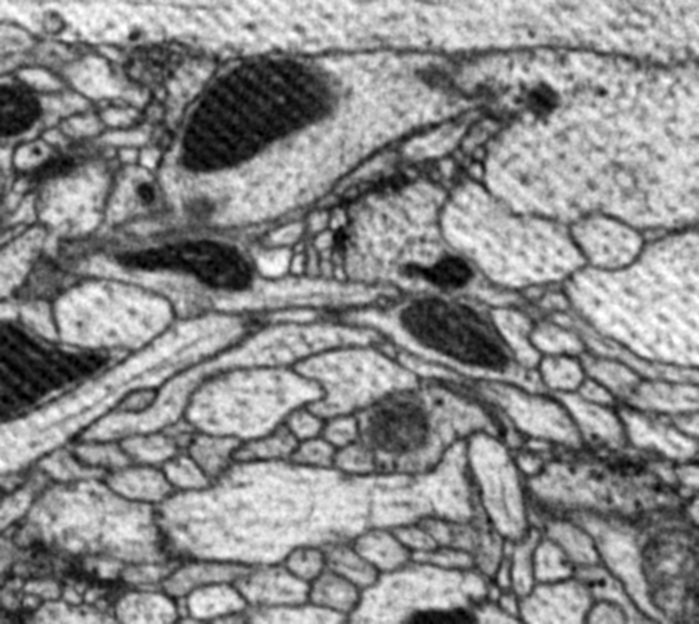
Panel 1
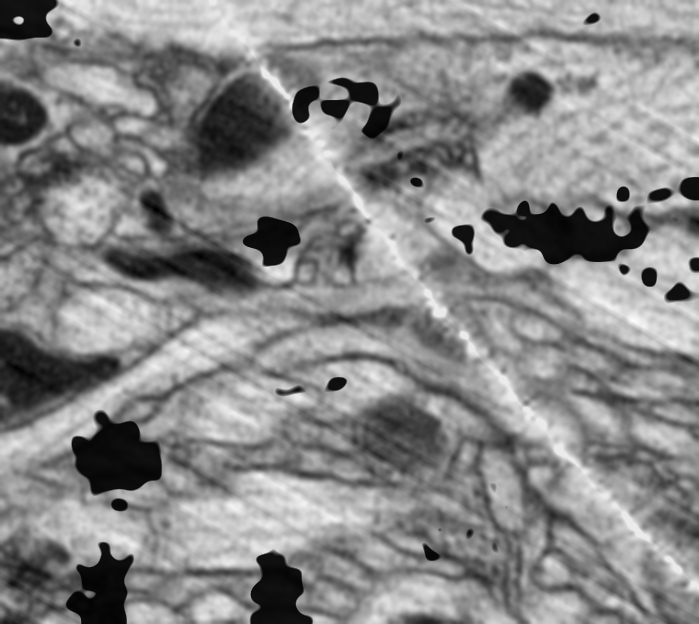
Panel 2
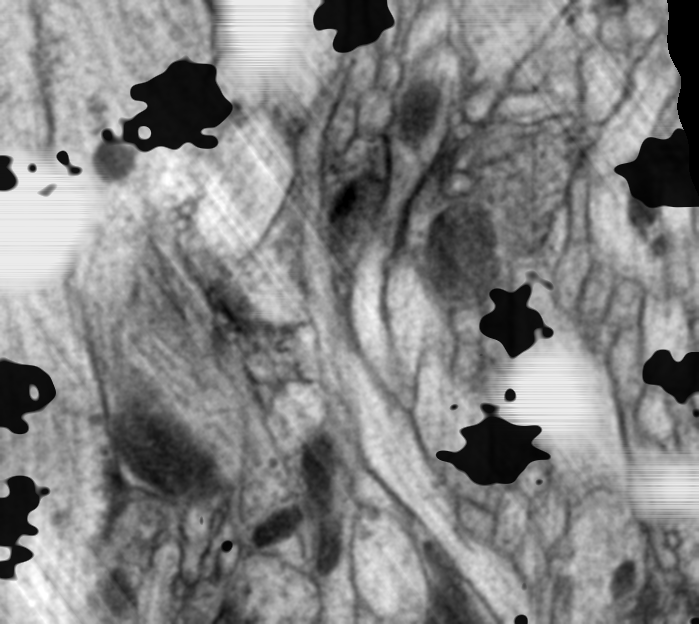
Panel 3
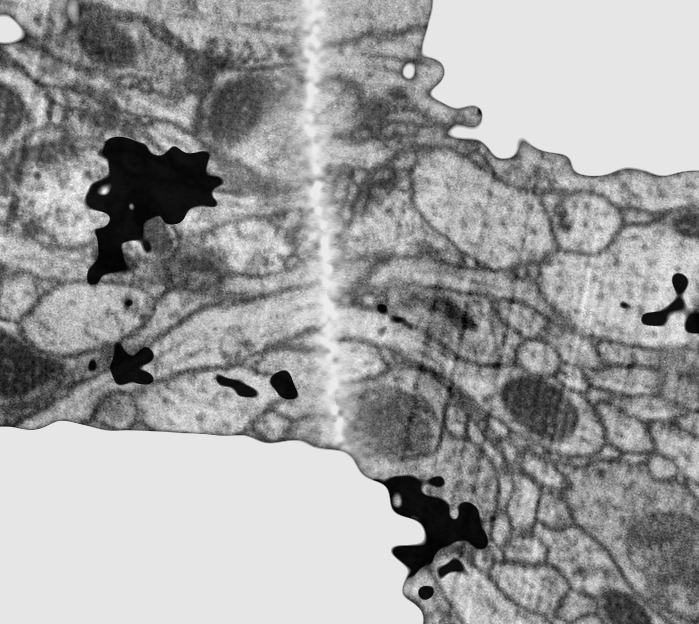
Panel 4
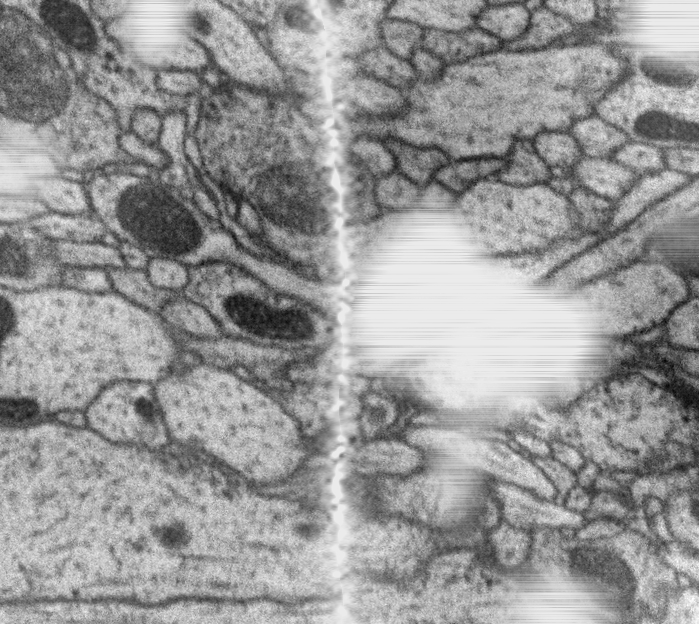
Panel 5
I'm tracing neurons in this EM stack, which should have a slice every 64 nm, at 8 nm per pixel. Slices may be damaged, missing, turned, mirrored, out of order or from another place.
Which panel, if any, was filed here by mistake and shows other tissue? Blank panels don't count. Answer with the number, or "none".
none

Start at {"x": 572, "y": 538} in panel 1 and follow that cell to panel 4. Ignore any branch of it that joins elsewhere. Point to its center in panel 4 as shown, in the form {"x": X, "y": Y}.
{"x": 553, "y": 511}

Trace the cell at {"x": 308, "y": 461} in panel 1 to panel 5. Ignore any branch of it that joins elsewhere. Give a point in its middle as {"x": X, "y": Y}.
{"x": 418, "y": 163}

